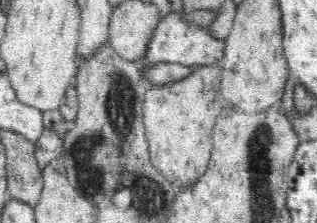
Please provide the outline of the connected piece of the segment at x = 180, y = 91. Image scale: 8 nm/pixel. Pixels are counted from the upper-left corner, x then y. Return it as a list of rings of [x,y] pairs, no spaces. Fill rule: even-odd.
[[[193,65],[192,70],[181,79],[152,85],[146,91],[142,105],[144,137],[151,153],[153,165],[177,187],[197,179],[205,171],[213,143],[213,125],[226,101],[219,88],[221,68],[215,65]]]

